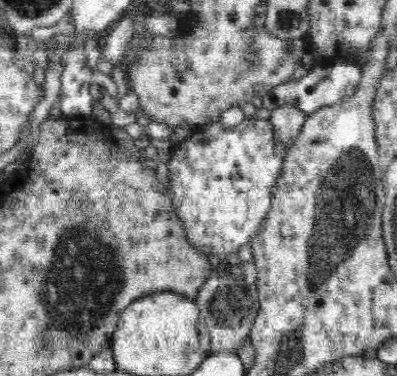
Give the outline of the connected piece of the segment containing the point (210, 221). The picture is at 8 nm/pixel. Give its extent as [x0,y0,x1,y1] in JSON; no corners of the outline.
[165,117,288,262]

